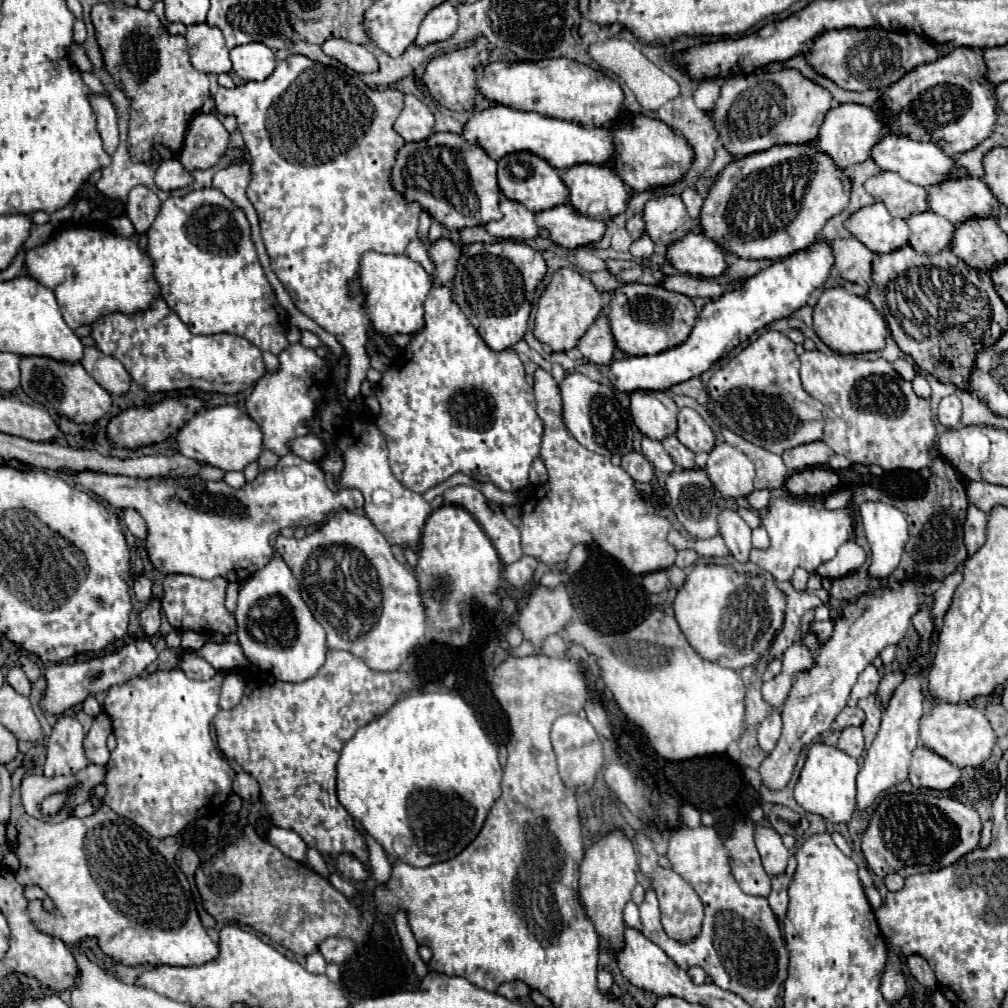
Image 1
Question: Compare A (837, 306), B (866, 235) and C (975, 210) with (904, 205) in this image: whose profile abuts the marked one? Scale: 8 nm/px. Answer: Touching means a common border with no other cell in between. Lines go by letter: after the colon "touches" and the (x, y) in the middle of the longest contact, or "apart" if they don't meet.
A: apart
B: touches (889, 211)
C: touches (928, 197)

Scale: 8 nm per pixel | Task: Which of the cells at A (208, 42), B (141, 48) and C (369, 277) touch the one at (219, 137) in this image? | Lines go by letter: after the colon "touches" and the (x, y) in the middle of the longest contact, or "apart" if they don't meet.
A: apart
B: touches (186, 132)
C: apart

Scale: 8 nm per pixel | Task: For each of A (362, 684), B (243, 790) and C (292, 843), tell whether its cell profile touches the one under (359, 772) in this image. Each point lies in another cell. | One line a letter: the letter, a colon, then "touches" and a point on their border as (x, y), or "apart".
A: touches (340, 755)
B: apart
C: apart

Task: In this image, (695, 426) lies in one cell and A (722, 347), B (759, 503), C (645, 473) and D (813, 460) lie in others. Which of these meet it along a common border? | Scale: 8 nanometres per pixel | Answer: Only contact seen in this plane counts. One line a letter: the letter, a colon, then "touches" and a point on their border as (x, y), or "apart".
A: apart
B: apart
C: apart
D: apart

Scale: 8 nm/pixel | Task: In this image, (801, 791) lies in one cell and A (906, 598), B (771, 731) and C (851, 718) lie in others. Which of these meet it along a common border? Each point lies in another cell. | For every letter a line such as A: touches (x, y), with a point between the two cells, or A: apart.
A: touches (811, 742)
B: apart
C: apart

